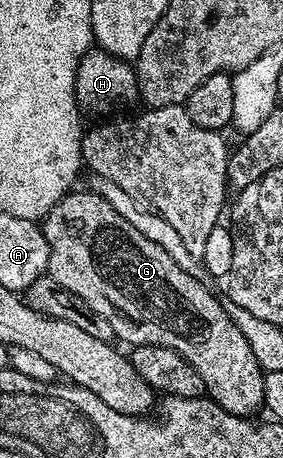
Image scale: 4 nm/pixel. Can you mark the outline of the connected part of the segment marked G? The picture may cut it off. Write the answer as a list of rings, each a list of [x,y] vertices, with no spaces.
[[[72,190],[62,196],[42,217],[41,227],[49,242],[49,266],[47,275],[57,282],[69,294],[81,298],[109,326],[113,326],[116,337],[124,340],[127,346],[137,344],[160,344],[172,348],[186,358],[201,374],[201,382],[205,382],[205,393],[221,410],[234,416],[254,417],[258,408],[264,407],[265,398],[264,371],[253,356],[245,334],[237,330],[230,311],[202,284],[199,276],[190,276],[177,262],[161,248],[136,230],[133,222],[125,222],[105,198],[101,198],[90,190]]]

